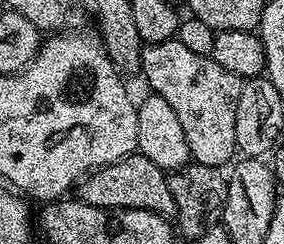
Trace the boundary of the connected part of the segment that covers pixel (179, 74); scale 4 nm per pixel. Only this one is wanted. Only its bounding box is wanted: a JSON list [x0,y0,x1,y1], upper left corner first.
[140,40,243,168]

